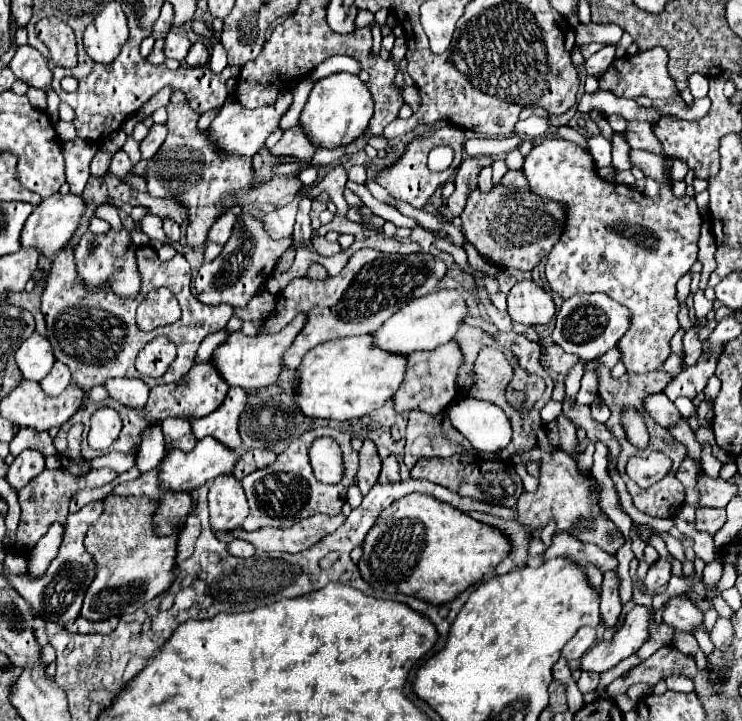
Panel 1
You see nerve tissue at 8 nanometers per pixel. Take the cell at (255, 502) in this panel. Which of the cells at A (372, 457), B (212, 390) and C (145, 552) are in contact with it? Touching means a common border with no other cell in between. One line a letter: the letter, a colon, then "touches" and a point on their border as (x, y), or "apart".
A: touches (357, 469)
B: apart
C: apart

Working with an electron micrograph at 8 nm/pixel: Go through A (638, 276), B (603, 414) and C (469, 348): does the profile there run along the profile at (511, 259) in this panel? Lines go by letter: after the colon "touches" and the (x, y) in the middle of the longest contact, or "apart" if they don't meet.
A: touches (547, 200)
B: apart
C: apart

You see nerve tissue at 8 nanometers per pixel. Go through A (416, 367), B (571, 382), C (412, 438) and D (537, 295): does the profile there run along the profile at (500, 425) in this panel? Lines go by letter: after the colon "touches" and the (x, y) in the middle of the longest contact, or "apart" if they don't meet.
A: touches (451, 401)
B: apart
C: touches (460, 433)
D: apart

